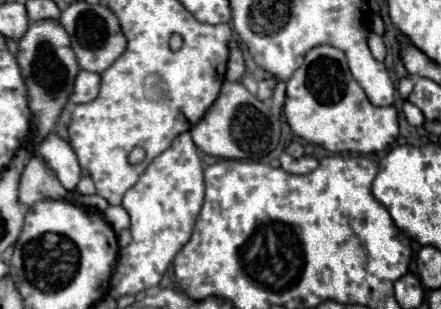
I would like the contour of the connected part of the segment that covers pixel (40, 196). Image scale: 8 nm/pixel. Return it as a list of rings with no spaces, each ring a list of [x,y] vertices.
[[[31,156],[31,160],[27,162],[21,174],[19,202],[31,208],[37,200],[49,200],[49,198],[57,200],[65,196],[67,196],[67,190],[61,186],[61,182],[57,180],[49,164],[39,156]]]

